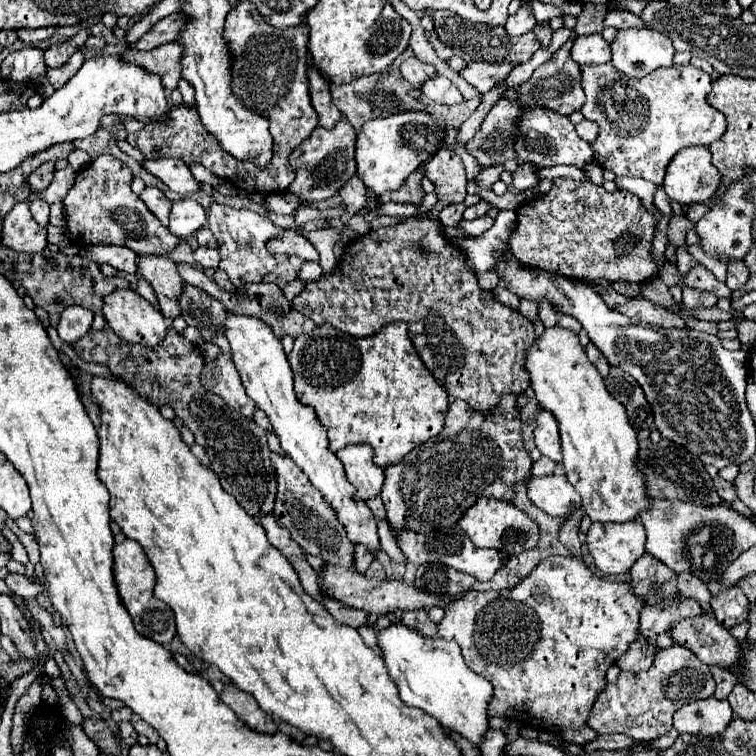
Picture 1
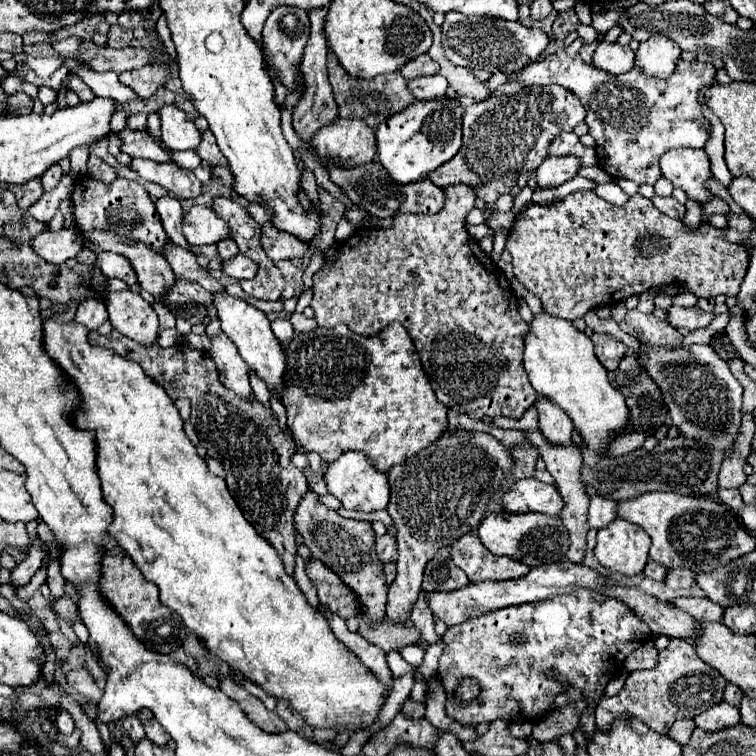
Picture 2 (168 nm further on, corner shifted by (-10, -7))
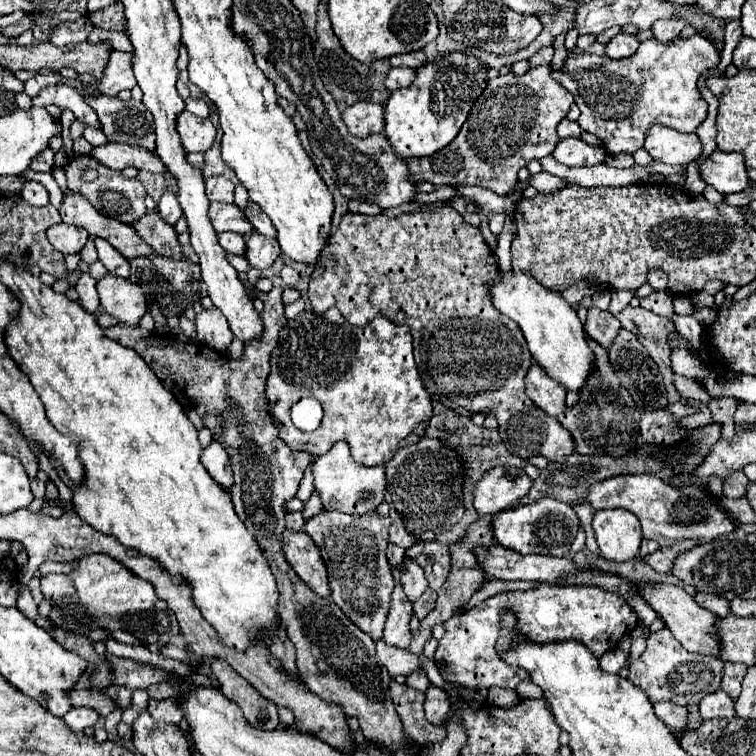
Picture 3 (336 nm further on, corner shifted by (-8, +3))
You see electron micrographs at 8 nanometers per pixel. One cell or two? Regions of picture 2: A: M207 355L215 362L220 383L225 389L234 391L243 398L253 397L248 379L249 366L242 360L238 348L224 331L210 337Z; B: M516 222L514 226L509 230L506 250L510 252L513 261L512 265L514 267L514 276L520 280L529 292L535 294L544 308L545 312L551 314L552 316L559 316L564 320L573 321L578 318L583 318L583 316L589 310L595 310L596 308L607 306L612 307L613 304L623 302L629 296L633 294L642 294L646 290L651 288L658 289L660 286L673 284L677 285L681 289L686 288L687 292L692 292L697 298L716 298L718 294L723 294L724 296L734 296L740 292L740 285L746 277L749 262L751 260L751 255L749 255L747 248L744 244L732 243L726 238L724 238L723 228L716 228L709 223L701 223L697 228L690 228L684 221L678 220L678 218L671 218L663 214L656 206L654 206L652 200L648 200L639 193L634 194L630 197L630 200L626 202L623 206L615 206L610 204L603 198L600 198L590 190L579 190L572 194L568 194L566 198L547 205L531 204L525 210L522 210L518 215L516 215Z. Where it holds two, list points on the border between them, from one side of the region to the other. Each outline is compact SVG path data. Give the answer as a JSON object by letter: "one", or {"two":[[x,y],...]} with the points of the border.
{"A":"one","B":"one"}

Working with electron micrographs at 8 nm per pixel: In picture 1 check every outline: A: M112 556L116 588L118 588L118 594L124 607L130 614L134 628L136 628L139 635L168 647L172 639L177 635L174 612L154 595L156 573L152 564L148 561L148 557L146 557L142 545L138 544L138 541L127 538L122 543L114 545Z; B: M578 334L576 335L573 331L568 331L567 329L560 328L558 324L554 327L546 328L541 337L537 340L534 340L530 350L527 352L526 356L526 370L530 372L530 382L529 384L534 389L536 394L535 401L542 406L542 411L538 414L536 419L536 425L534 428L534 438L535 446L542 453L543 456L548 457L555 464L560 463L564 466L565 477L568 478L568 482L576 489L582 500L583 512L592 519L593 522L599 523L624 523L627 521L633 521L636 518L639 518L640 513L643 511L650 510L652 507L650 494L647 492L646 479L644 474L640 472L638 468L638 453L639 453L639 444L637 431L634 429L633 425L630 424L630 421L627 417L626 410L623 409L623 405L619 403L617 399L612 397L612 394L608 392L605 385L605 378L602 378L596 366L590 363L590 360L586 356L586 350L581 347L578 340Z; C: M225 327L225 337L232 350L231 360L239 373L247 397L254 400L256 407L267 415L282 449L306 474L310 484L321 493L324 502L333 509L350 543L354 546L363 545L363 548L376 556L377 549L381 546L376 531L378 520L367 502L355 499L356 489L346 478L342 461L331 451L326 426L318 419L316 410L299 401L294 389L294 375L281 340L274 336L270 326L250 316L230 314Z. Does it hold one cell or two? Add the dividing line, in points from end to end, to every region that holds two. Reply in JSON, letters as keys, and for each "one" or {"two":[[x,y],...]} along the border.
{"A":"one","B":{"two":[[542,410],[546,409],[557,423],[561,445],[561,463]]},"C":"one"}

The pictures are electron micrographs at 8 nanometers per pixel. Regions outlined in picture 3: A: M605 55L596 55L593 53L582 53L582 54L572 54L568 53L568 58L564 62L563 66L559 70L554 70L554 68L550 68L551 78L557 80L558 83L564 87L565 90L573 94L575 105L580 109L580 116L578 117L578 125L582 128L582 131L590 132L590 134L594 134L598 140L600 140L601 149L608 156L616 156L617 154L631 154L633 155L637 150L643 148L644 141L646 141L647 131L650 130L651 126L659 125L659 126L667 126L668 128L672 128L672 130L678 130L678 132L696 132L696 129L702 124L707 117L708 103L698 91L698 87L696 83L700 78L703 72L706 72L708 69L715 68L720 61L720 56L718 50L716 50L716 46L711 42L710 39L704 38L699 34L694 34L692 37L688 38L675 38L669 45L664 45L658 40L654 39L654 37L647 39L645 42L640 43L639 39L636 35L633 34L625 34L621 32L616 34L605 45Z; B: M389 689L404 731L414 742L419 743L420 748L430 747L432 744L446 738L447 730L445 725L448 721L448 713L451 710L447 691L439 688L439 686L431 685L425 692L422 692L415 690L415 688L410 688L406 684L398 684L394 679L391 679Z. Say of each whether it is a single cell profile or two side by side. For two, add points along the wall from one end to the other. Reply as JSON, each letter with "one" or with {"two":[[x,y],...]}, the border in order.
{"A":{"two":[[641,43],[634,53],[626,57],[610,58],[605,55]]},"B":{"two":[[425,692],[423,701],[425,719],[432,724],[444,726]]}}

